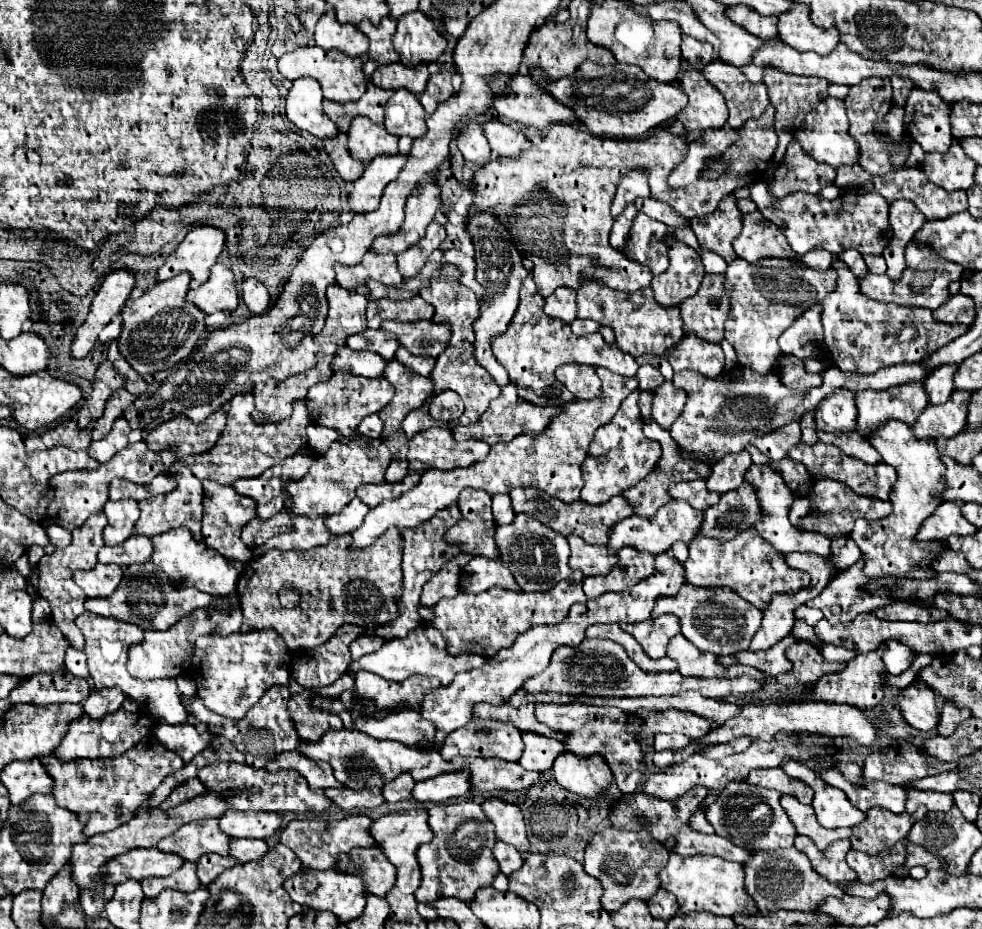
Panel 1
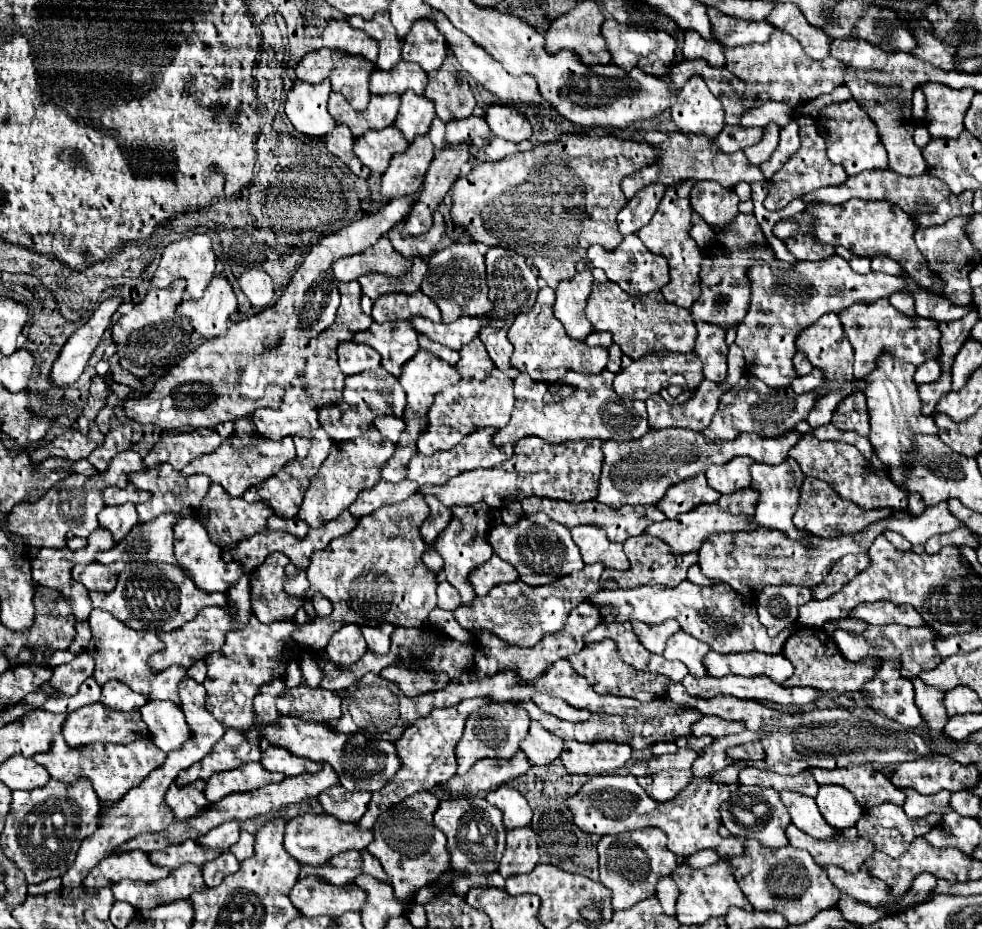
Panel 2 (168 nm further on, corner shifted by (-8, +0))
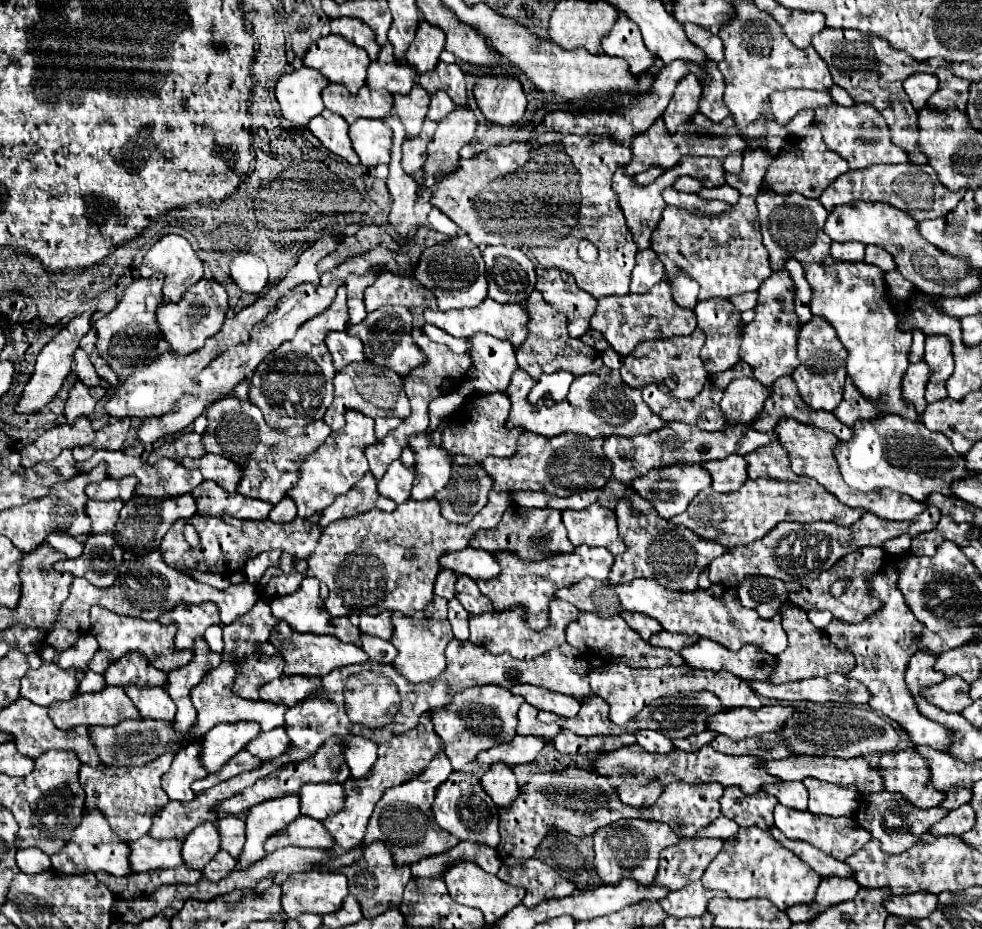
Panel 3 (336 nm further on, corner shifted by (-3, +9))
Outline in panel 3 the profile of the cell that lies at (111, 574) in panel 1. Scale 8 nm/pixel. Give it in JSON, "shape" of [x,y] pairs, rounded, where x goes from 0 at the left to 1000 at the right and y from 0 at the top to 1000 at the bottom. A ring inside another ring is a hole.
{"shape":[[[92,575],[86,586],[86,596],[79,603],[61,603],[55,607],[61,616],[88,622],[100,633],[114,631],[124,607],[124,590],[118,588],[116,575]]]}

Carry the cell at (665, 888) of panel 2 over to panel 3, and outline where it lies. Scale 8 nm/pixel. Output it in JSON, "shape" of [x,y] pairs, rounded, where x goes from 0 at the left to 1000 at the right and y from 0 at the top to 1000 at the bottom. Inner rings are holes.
{"shape":[[[705,902],[680,911],[672,919],[672,934],[666,952],[684,958],[713,947],[721,930],[731,921],[735,904],[731,902]]]}

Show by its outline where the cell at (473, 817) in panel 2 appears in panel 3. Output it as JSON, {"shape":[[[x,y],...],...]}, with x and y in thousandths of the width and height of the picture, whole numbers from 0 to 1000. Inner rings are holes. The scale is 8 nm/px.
{"shape":[[[473,831],[458,833],[458,837],[446,848],[446,855],[440,863],[440,874],[446,889],[464,900],[466,904],[479,904],[501,913],[505,913],[509,906],[507,868],[499,863],[499,857],[491,850],[485,833],[473,833]]]}

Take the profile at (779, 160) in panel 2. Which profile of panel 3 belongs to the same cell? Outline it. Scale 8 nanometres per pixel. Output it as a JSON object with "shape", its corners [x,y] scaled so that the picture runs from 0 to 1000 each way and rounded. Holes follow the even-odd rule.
{"shape":[[[776,159],[760,161],[756,185],[739,187],[739,196],[749,205],[754,205],[754,217],[747,220],[743,228],[737,228],[727,235],[713,235],[707,228],[699,228],[697,224],[688,224],[688,222],[676,224],[672,239],[664,250],[664,267],[674,278],[680,299],[686,297],[690,288],[690,291],[699,291],[713,306],[713,316],[711,316],[713,325],[723,321],[741,323],[749,316],[770,314],[774,308],[772,295],[776,293],[776,301],[780,301],[788,293],[782,271],[776,263],[772,222],[770,222],[774,198],[788,170],[790,168],[784,166],[784,161],[776,161]]]}

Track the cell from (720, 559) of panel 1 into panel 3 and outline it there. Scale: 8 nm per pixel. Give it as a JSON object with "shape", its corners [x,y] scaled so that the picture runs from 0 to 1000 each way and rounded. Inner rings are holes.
{"shape":[[[941,543],[941,551],[937,551],[929,560],[902,560],[892,553],[882,551],[874,562],[868,566],[853,566],[849,562],[827,562],[827,564],[815,564],[815,562],[794,562],[788,571],[784,571],[776,581],[770,581],[760,588],[752,588],[747,592],[741,592],[739,596],[727,601],[723,616],[725,626],[735,626],[739,631],[752,631],[756,622],[762,620],[782,620],[792,622],[796,626],[827,626],[833,622],[835,616],[845,614],[849,605],[853,605],[859,596],[870,594],[878,588],[898,588],[902,581],[912,579],[916,575],[939,575],[947,573],[959,553],[953,545]]]}

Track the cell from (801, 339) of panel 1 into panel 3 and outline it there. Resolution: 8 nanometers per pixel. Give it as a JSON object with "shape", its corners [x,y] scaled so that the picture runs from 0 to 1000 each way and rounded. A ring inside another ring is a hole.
{"shape":[[[829,340],[823,349],[815,353],[813,360],[813,388],[815,394],[809,398],[807,407],[813,416],[815,428],[825,437],[825,441],[847,443],[857,431],[857,420],[862,411],[862,381],[864,377],[853,368],[849,353],[837,340]]]}

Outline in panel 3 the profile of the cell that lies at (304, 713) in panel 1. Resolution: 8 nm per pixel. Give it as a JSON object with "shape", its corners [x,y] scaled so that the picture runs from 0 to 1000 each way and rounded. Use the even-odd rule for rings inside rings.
{"shape":[[[292,728],[281,730],[279,734],[273,734],[265,743],[265,751],[277,758],[289,758],[298,761],[312,753],[318,747],[324,747],[328,743],[328,730],[313,728]]]}

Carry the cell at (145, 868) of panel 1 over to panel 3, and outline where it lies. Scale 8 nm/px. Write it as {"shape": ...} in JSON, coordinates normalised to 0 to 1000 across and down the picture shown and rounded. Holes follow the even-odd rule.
{"shape":[[[86,872],[84,889],[79,889],[79,893],[75,896],[75,902],[71,902],[67,915],[55,919],[51,926],[53,926],[53,934],[57,939],[75,941],[75,943],[81,943],[81,941],[88,941],[88,939],[102,939],[102,936],[112,939],[116,943],[134,941],[132,911],[128,906],[120,906],[120,902],[116,902],[116,898],[112,898],[112,889],[104,881],[104,876],[90,874],[90,872]]]}

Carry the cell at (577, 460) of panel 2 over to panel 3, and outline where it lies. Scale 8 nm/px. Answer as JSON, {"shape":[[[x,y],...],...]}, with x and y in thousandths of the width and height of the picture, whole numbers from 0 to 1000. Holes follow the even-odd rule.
{"shape":[[[532,465],[527,471],[527,487],[519,493],[497,491],[489,504],[501,515],[505,530],[544,527],[568,534],[580,534],[609,523],[617,523],[621,515],[621,497],[613,487],[613,471],[599,471],[591,467],[568,467],[564,471]]]}

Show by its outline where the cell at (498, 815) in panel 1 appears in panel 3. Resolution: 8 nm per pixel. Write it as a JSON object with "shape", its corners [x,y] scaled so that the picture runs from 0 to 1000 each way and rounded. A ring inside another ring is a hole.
{"shape":[[[503,825],[503,829],[493,831],[489,842],[507,870],[519,870],[530,855],[525,835],[515,825]]]}

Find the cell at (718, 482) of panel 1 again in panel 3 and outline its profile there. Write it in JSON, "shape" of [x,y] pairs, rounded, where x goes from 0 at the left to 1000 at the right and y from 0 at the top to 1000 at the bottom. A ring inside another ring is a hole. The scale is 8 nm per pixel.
{"shape":[[[743,489],[727,497],[717,497],[715,502],[719,502],[719,506],[723,508],[725,525],[729,530],[749,530],[762,515],[760,510],[762,499],[754,489]]]}

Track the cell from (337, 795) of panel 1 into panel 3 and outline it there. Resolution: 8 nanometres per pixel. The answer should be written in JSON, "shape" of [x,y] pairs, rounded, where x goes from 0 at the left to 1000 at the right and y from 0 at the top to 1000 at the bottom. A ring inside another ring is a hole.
{"shape":[[[346,843],[312,844],[303,853],[305,874],[324,883],[350,870],[350,846]]]}

